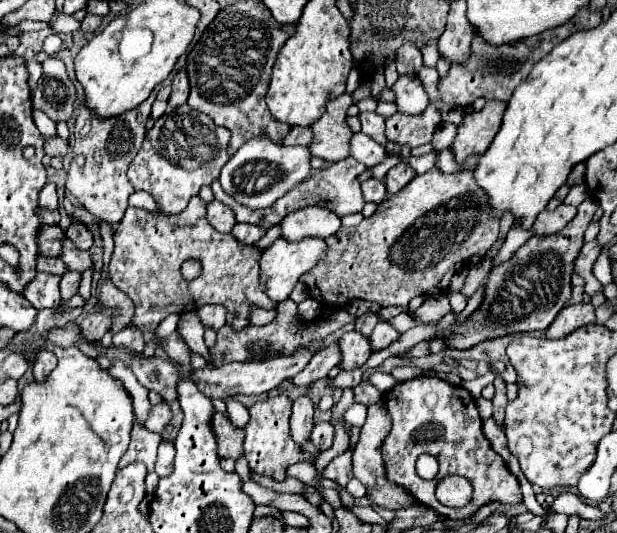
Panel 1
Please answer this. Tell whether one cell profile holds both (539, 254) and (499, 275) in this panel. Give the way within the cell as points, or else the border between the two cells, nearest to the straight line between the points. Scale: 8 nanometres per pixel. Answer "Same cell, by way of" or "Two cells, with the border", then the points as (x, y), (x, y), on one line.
Same cell, by way of (518, 261)

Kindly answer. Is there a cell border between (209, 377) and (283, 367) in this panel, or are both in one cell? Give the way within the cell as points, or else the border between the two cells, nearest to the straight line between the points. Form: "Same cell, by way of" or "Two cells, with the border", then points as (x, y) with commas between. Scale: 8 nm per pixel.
Same cell, by way of (246, 375)

